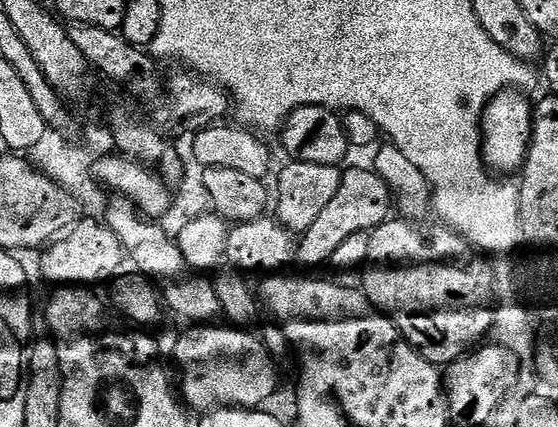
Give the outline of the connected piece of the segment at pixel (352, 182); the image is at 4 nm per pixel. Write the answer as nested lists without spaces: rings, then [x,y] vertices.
[[[374,169],[366,170],[342,170],[340,188],[336,188],[336,196],[324,207],[324,212],[316,216],[312,228],[308,228],[296,242],[296,262],[302,266],[326,266],[329,263],[332,252],[348,240],[356,232],[375,230],[379,224],[387,221],[395,209],[396,199],[388,184],[378,175]]]

